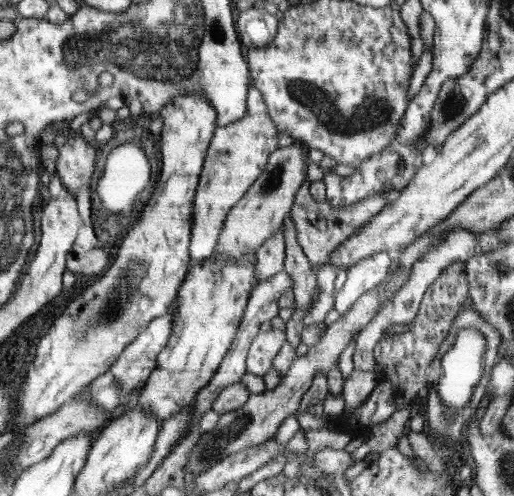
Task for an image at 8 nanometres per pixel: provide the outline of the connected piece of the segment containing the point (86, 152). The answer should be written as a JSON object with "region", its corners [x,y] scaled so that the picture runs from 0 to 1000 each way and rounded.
{"region":[[[136,268],[126,290],[115,298],[107,329],[128,385],[148,389],[152,379],[169,379],[175,385],[187,333],[187,304],[163,274]]]}

